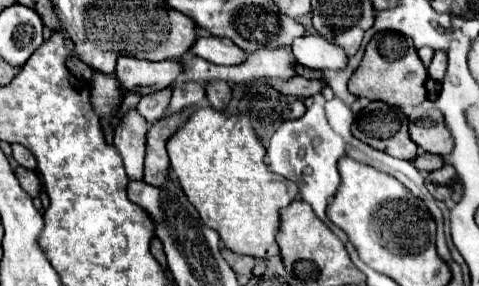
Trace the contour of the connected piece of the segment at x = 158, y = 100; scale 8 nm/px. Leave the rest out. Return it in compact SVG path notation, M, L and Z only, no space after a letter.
M168 86L166 90L158 90L152 94L144 94L142 100L138 102L138 112L152 124L158 118L162 118L162 114L166 114L168 110L168 102L170 102L170 92L172 88Z

